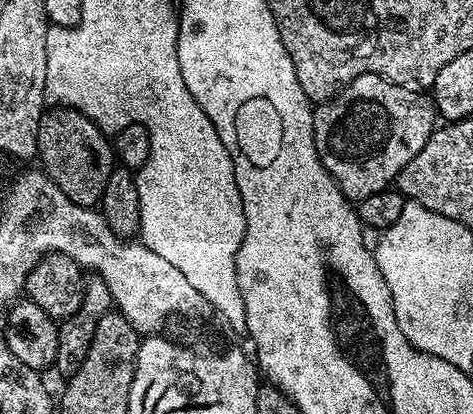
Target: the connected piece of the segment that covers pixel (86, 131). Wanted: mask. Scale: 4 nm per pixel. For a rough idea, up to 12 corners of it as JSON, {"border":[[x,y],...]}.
{"border":[[57,104],[38,120],[37,162],[78,206],[115,167],[106,133]]}

